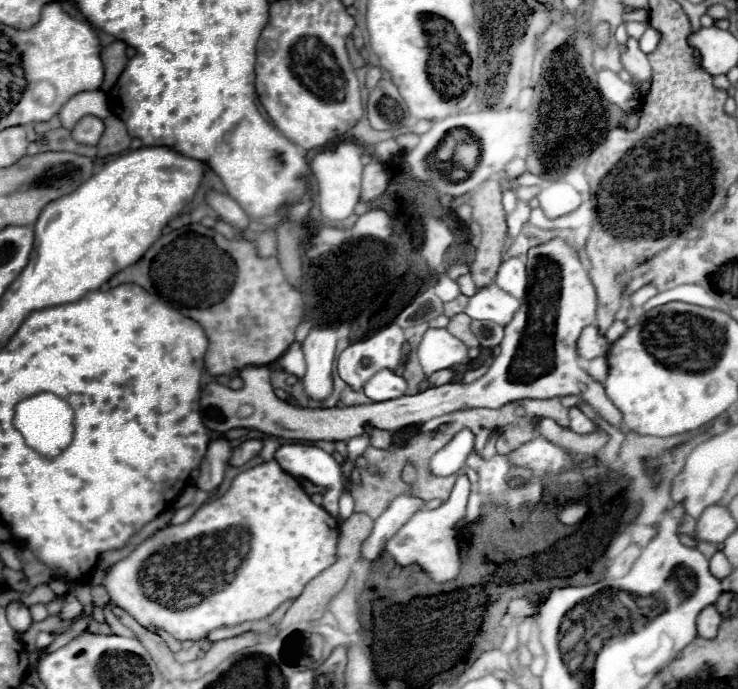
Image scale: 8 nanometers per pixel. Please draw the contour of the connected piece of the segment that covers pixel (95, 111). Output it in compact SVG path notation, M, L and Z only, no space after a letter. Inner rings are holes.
M102 91L78 93L58 113L64 129L74 129L74 125L86 115L94 115L94 117L100 117L100 119L106 119L110 115L106 95Z

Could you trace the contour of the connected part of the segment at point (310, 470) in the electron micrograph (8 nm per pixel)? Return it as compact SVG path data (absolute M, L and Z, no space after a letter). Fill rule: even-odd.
M286 443L278 447L278 451L274 453L274 461L292 477L304 477L316 485L328 487L322 507L332 517L338 517L338 497L344 489L348 489L348 483L342 481L340 465L330 453L322 451L316 445Z

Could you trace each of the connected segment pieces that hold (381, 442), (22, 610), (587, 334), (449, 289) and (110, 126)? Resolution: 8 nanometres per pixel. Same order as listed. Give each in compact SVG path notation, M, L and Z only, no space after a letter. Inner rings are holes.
M374 429L372 435L370 435L370 443L372 443L374 447L382 447L382 449L386 449L386 447L392 445L392 433L388 433L388 431L380 431L380 429Z
M22 601L8 603L8 607L6 607L6 619L12 625L12 629L18 631L18 633L24 633L30 627L30 623L32 623L30 609Z
M586 327L576 341L576 351L584 359L594 359L598 355L606 355L608 351L608 341L598 333L596 327Z
M446 269L440 271L436 279L438 279L438 281L436 281L436 285L434 285L434 291L438 293L438 297L440 297L442 301L452 301L452 299L458 297L460 287L458 287L458 283L448 275Z
M110 115L108 121L106 121L106 131L100 137L98 153L100 155L110 155L110 153L126 151L128 147L130 147L130 135L128 135L122 119L118 119L116 115Z

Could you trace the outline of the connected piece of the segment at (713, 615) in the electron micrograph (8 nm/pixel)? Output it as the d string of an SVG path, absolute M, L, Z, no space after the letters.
M708 605L704 611L700 611L696 627L698 627L698 635L704 639L714 639L718 633L718 627L722 623L722 617L718 615L718 611L714 609L714 605Z

